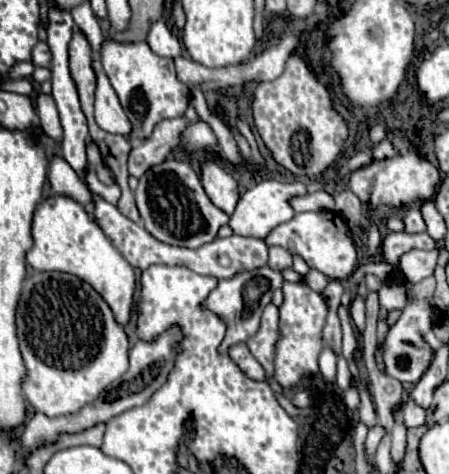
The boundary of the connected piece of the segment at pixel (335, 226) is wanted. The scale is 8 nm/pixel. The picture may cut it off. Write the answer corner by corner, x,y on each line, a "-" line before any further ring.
302,212
290,222
276,226
264,240
268,246
282,246
294,254
300,254
310,268
320,270
332,280
346,280
356,266
356,246
348,236
348,226
334,212

